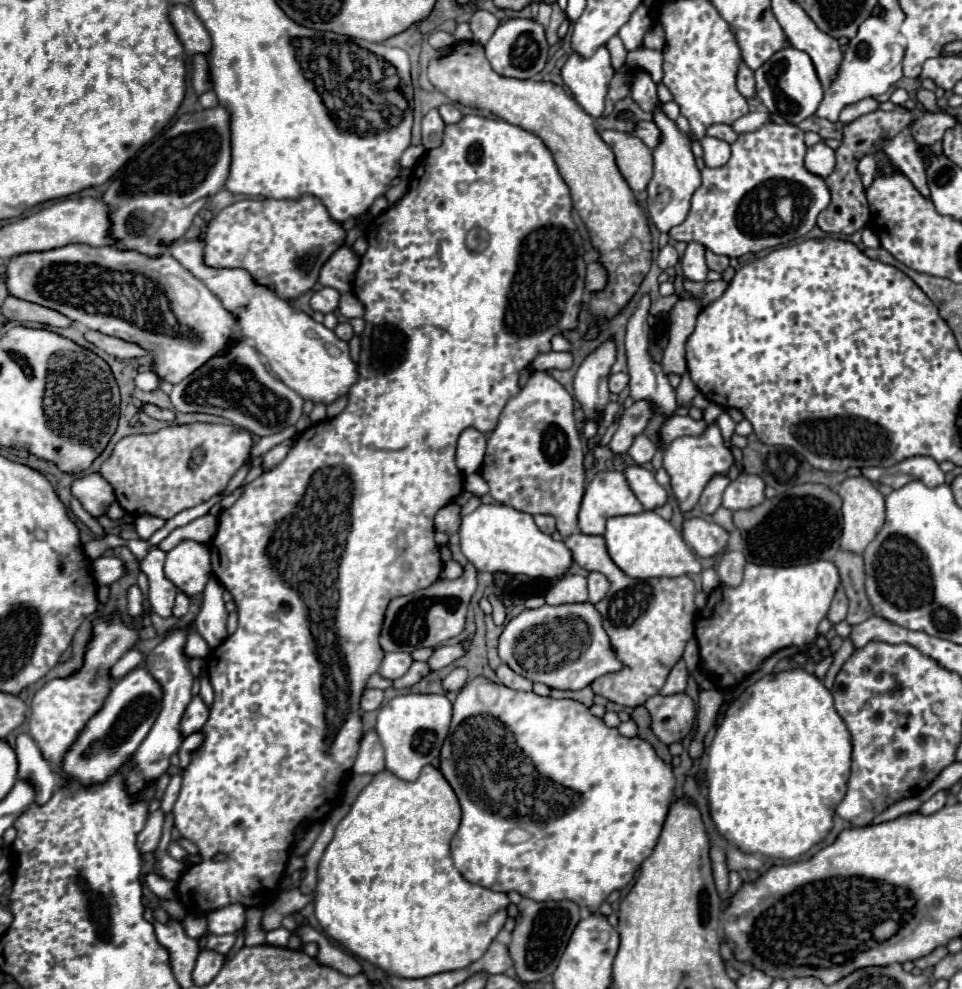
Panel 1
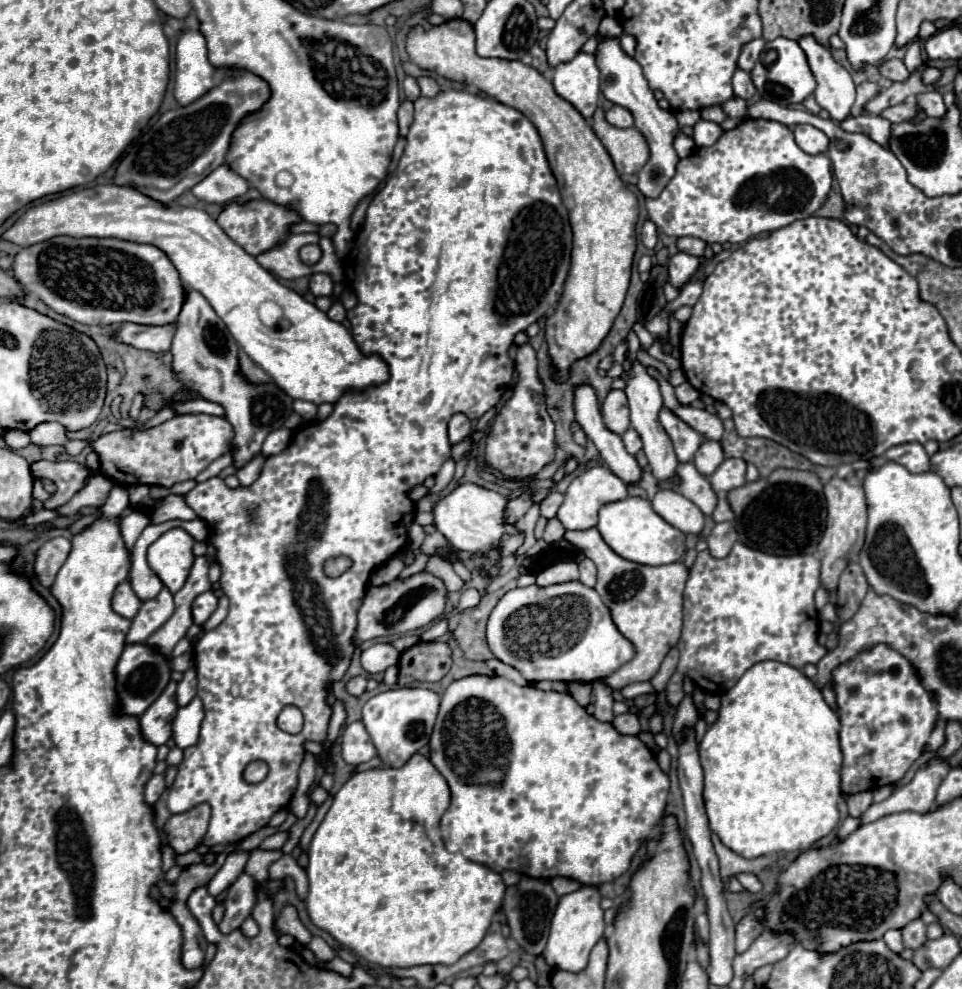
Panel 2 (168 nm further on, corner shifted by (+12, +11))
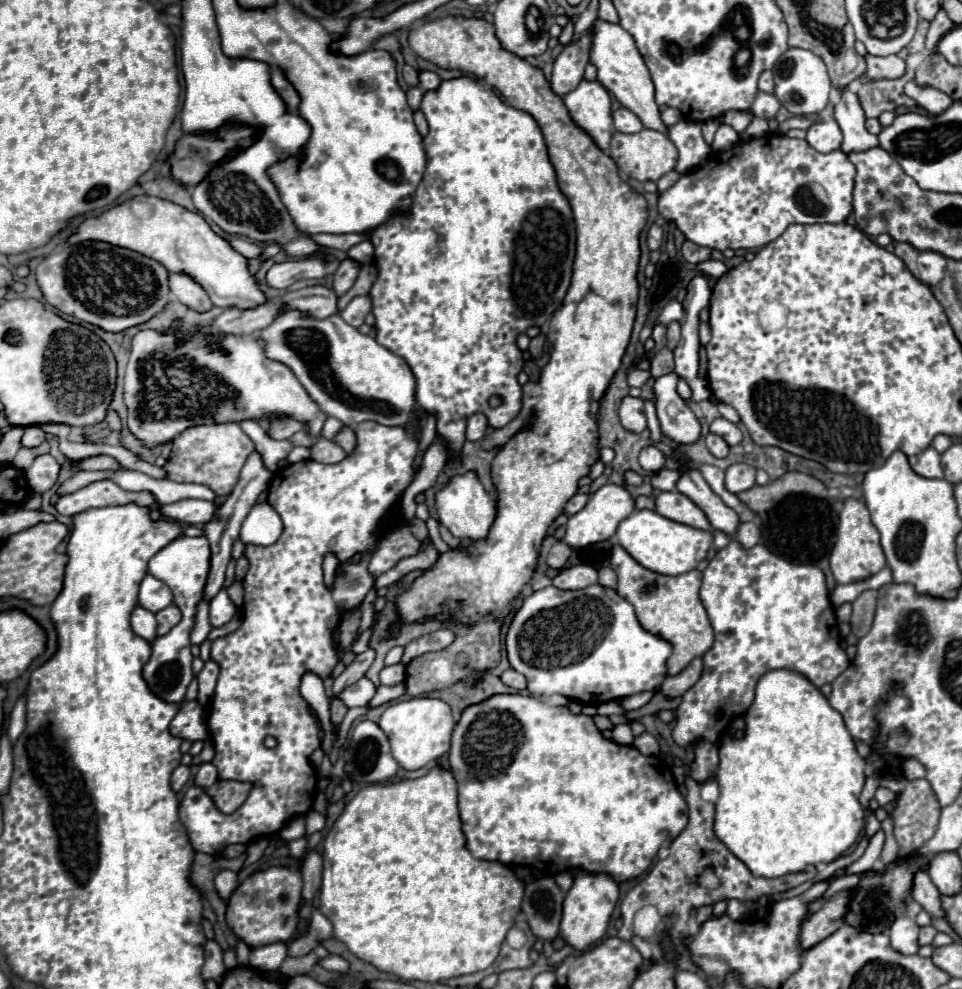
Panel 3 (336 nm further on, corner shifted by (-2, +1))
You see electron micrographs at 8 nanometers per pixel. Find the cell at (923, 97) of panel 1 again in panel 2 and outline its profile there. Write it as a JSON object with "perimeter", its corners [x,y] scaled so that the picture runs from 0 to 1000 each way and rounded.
{"perimeter":[[[923,60],[915,66],[915,74],[917,78],[925,80],[925,82],[936,82],[940,84],[946,78],[946,72],[942,70],[942,66],[936,60]]]}

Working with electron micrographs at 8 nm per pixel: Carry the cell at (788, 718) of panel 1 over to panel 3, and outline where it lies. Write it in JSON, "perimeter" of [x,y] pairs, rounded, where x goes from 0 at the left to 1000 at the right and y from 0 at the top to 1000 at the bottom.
{"perimeter":[[[817,676],[798,678],[788,689],[786,707],[784,707],[782,715],[775,719],[775,743],[771,747],[753,747],[753,751],[748,755],[748,774],[746,774],[746,782],[744,782],[744,790],[748,794],[748,808],[744,812],[742,842],[765,867],[769,867],[769,871],[773,871],[773,875],[778,875],[778,879],[782,881],[784,887],[805,889],[805,887],[813,887],[819,883],[832,883],[842,875],[863,873],[869,867],[877,865],[890,852],[890,848],[894,846],[894,840],[898,838],[898,816],[894,814],[894,808],[892,808],[896,802],[898,790],[900,790],[898,776],[900,776],[900,769],[892,763],[888,747],[881,741],[873,721],[867,715],[863,715],[861,707],[852,701],[852,697],[846,695],[832,680],[817,678]]]}

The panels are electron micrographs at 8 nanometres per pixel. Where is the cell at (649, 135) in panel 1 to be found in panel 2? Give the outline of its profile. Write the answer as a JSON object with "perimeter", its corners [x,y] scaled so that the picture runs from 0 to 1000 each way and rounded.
{"perimeter":[[[638,106],[634,112],[632,112],[632,124],[638,126],[638,128],[657,128],[659,126],[659,120],[657,120],[657,114],[644,106]]]}

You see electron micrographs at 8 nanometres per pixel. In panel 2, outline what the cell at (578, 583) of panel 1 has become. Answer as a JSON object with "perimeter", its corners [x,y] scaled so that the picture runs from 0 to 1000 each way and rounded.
{"perimeter":[[[597,567],[578,569],[578,571],[561,577],[557,583],[557,592],[561,592],[561,594],[590,589],[590,587],[601,587],[601,571]]]}

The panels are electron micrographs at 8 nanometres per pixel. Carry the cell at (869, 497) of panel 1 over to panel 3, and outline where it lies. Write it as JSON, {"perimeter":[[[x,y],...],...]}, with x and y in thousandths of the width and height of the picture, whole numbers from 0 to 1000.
{"perimeter":[[[892,505],[877,507],[873,517],[873,529],[871,529],[871,545],[863,559],[863,577],[869,589],[873,592],[890,589],[911,581],[919,573],[921,573],[921,563],[915,553],[915,541],[913,541],[913,535],[904,527],[904,519],[900,511]]]}

